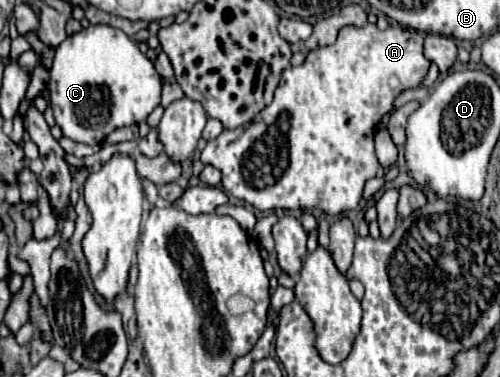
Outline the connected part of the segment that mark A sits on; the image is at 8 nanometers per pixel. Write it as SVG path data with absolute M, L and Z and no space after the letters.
M366 25L366 27L342 27L342 31L338 33L338 39L334 45L326 45L326 47L320 47L316 51L310 51L306 61L300 65L300 67L288 67L284 73L282 73L282 79L280 79L280 85L274 93L274 101L254 117L254 121L248 125L248 129L244 129L244 133L234 139L230 143L230 131L222 131L222 135L218 135L216 139L208 141L208 145L204 147L202 151L202 163L204 165L214 165L216 169L222 171L222 187L226 193L238 197L238 199L244 199L246 203L250 203L252 207L260 209L260 211L272 211L272 209L290 209L290 211L296 211L296 209L322 209L324 213L328 215L340 215L344 211L350 211L350 209L356 209L360 199L362 199L362 189L364 189L364 183L368 179L372 179L378 171L378 159L376 159L376 153L374 153L374 133L378 129L378 123L382 119L384 113L388 113L392 109L392 103L394 99L410 89L410 87L416 87L424 75L428 73L428 67L430 67L430 61L424 57L422 53L422 47L424 47L424 35L414 31L414 29L404 29L404 27L388 27L384 31L380 31L376 25Z

